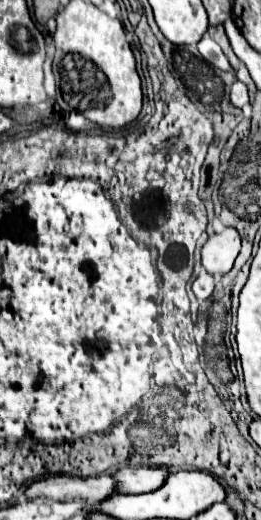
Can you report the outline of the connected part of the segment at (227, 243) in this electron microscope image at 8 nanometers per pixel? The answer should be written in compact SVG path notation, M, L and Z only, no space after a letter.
M225 227L221 233L213 233L201 249L201 263L213 275L231 271L241 251L241 235L233 227Z

